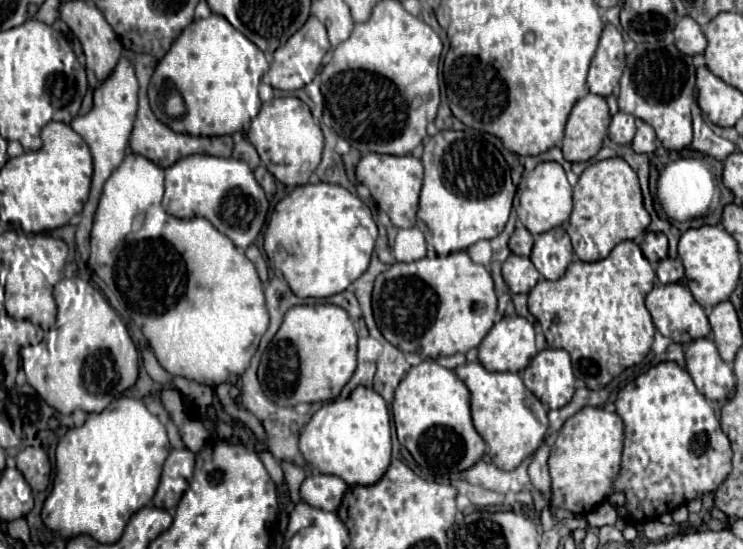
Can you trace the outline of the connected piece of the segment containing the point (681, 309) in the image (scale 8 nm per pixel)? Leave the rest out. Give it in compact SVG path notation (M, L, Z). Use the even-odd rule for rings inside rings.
M670 283L670 285L658 285L654 287L648 295L646 295L646 307L654 319L654 325L656 329L672 339L674 343L690 343L694 339L700 339L700 337L708 337L710 335L710 323L708 323L708 317L704 313L704 309L700 307L700 303L696 303L696 299L692 297L690 289L682 283Z

